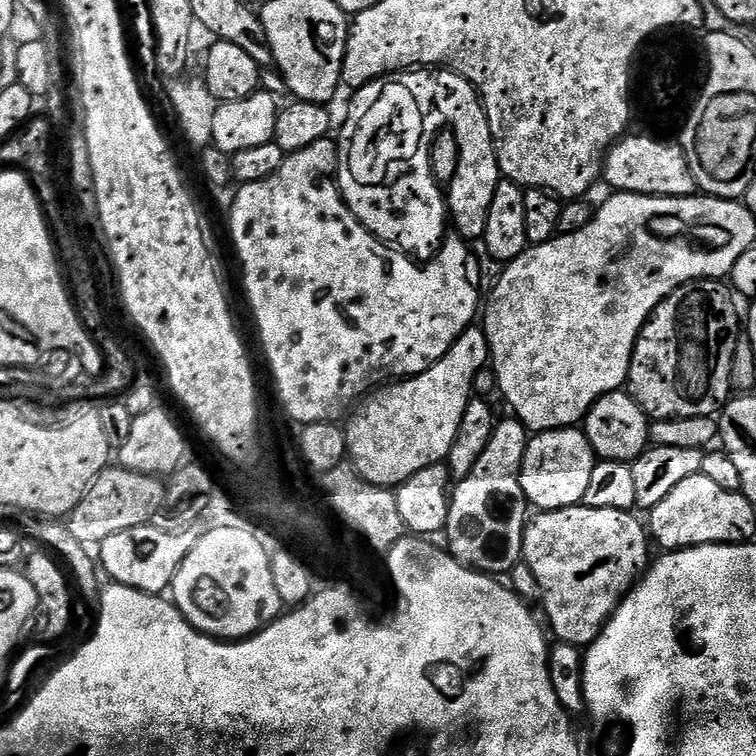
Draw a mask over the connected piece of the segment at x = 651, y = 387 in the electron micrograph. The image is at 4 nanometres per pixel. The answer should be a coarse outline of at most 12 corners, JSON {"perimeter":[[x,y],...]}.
{"perimeter":[[683,284],[640,331],[627,387],[653,421],[716,416],[742,316]]}

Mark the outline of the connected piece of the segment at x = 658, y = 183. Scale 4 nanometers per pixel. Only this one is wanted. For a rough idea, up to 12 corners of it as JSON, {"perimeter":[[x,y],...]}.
{"perimeter":[[625,135],[603,183],[644,196],[695,196],[679,143]]}

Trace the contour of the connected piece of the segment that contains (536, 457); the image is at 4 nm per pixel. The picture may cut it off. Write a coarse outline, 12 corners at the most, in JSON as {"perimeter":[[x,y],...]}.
{"perimeter":[[579,427],[535,433],[524,497],[553,512],[583,501],[598,457]]}

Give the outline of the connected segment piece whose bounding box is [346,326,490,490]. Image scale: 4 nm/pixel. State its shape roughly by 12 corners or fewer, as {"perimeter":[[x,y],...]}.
{"perimeter":[[473,326],[347,417],[347,459],[392,490],[445,463],[489,360]]}

